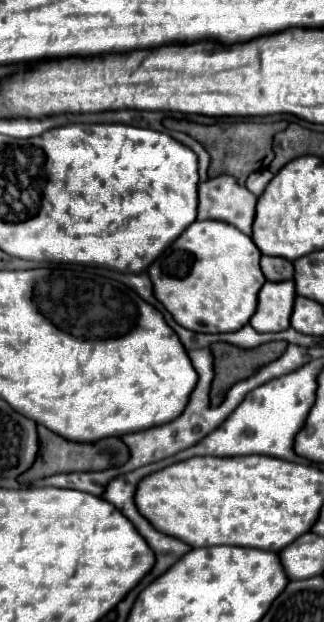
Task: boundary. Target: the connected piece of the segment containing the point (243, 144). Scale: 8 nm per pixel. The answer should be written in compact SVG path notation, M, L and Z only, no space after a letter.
M168 119L166 125L170 129L176 131L184 131L190 137L194 137L196 141L200 141L206 151L210 153L210 169L208 175L216 177L216 175L232 175L236 177L236 181L240 181L240 185L246 183L248 175L254 173L256 169L264 169L270 165L270 161L274 159L274 151L272 151L272 139L278 131L276 123L244 123L244 121L236 121L236 123L216 123L216 125L200 125L194 121L186 121L186 119Z

